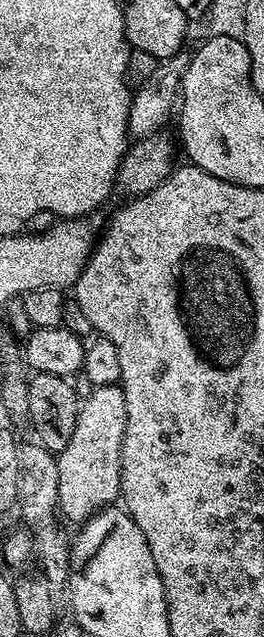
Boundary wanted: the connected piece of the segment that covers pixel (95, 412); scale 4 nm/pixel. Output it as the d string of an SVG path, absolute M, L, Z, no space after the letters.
M120 384L99 386L90 390L91 395L82 400L69 444L58 454L59 473L58 510L75 525L86 522L96 511L114 504L121 495L120 481L123 466L121 465L121 445L127 432L128 410L125 406L124 391Z

